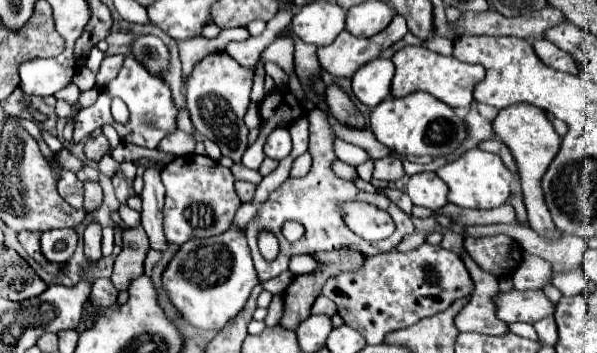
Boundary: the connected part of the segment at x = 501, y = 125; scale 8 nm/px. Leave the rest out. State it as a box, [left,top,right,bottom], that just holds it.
[493,105,561,239]

